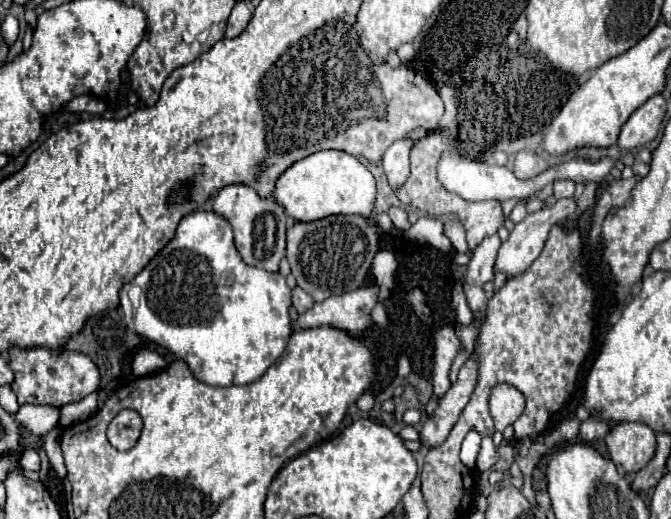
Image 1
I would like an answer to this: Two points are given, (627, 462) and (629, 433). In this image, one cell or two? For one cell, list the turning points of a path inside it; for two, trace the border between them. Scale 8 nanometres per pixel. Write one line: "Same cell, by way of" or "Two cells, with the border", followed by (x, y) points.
Same cell, by way of (630, 448)

